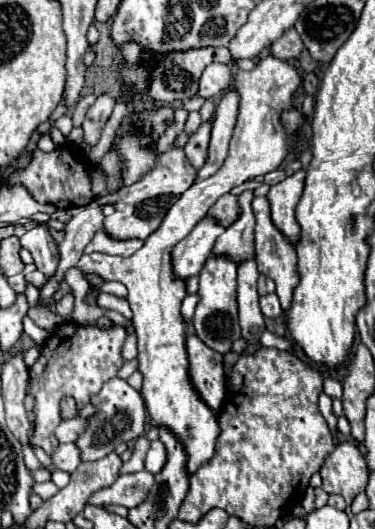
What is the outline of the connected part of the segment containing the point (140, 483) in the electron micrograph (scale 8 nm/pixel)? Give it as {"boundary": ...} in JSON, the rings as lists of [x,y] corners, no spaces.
{"boundary":[[[145,470],[135,472],[135,474],[125,474],[119,476],[115,480],[115,484],[111,484],[109,488],[97,490],[87,504],[121,504],[125,508],[135,508],[137,504],[141,504],[149,492],[149,488],[153,486],[153,474],[147,474]]]}

